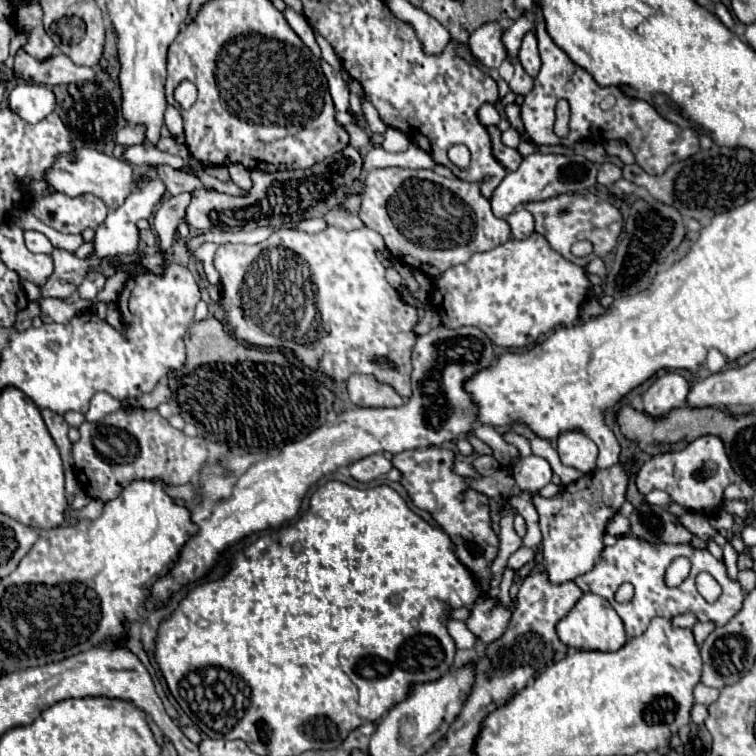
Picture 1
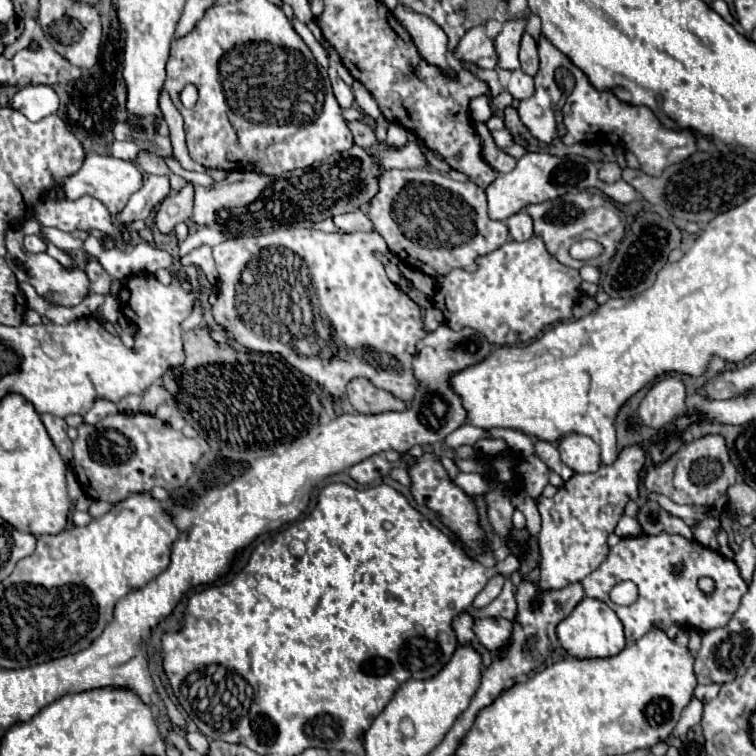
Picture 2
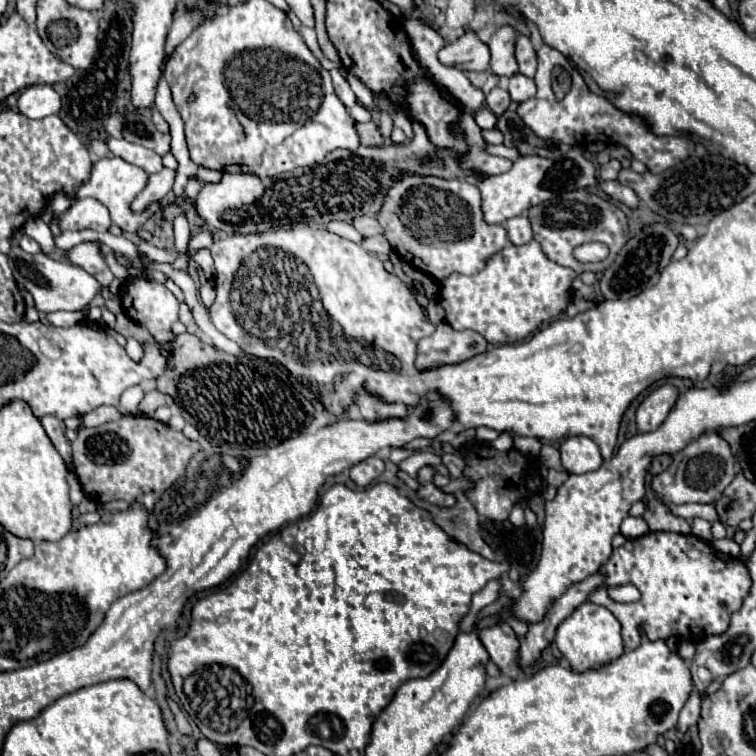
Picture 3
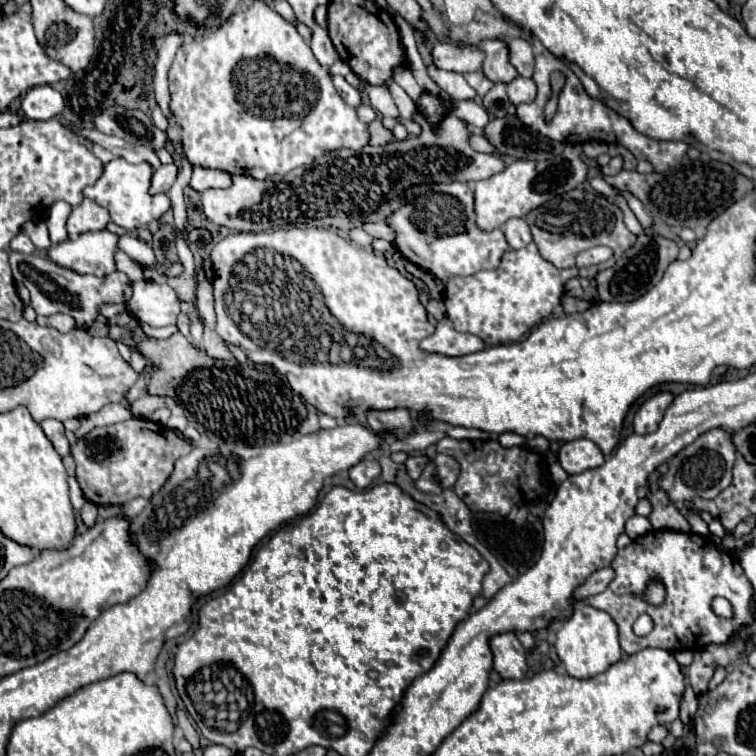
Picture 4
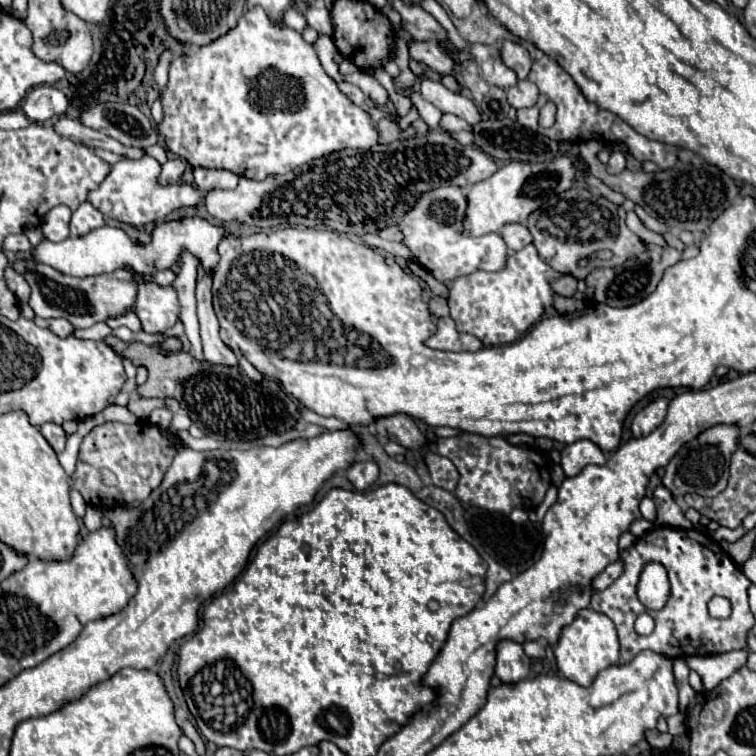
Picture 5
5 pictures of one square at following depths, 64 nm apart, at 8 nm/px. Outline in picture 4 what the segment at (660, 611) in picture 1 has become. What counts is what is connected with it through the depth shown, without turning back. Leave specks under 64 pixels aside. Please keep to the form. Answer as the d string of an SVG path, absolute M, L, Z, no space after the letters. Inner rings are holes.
M652 530L636 538L624 550L618 550L612 568L616 570L616 578L602 594L590 596L588 604L608 612L614 618L626 656L640 652L640 648L664 648L668 652L676 652L700 650L708 644L728 644L734 634L740 634L746 626L752 624L752 584L744 574L740 562L728 552L722 552L708 536L694 532ZM650 576L660 576L666 586L666 600L662 606L650 606L640 596ZM714 596L724 596L732 602L734 616L730 620L718 618L712 612L710 602ZM644 612L654 620L654 630L652 634L638 638L632 632L632 624Z

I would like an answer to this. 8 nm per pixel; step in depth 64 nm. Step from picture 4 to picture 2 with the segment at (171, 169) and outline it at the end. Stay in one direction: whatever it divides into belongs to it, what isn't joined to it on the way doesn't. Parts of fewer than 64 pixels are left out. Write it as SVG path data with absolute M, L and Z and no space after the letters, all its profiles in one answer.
M148 176L144 186L132 194L126 208L112 218L114 222L130 224L132 220L146 220L146 216L170 194L170 180L168 176Z

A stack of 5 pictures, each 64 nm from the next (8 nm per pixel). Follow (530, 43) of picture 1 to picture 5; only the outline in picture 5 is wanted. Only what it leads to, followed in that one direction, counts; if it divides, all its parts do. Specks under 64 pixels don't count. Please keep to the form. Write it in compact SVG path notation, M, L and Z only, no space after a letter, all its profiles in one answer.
M508 40L500 42L500 48L498 50L500 50L500 56L502 56L502 62L510 70L514 70L520 80L524 80L528 76L528 72L530 72L530 66L532 66L532 60L530 60L528 50L522 44L508 42Z

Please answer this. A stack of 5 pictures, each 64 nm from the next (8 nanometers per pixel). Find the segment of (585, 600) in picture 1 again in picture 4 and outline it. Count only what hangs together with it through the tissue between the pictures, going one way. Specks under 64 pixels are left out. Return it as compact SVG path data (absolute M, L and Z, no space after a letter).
M586 602L576 604L572 618L564 620L558 626L554 648L556 648L558 658L566 666L568 676L578 678L578 680L596 676L596 674L604 672L604 668L612 666L614 662L618 662L622 658L616 622L612 620L612 616L608 616L606 612L602 612L598 608L592 608Z

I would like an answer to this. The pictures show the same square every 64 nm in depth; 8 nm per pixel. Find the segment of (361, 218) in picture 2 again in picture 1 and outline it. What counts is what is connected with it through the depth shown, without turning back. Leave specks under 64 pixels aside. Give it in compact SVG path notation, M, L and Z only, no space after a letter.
M332 210L324 216L328 220L330 226L334 228L342 228L342 230L356 230L356 228L364 228L364 222L360 220L358 212L342 212L342 210Z

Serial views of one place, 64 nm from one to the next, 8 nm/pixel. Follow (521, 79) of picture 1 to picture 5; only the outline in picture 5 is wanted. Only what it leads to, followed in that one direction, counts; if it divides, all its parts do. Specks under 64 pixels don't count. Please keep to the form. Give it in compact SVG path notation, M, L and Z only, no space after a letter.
M518 80L516 86L506 90L506 96L508 96L510 106L514 106L516 110L518 108L530 108L538 100L538 88L530 80Z

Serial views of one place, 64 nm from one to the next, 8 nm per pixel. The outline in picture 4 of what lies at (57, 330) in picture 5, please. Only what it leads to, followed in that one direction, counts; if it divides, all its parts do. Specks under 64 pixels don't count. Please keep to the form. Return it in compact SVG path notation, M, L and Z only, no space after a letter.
M54 314L54 316L48 316L48 318L40 318L38 322L46 324L46 326L52 326L58 332L70 332L72 328L76 328L76 322L72 320L72 316L64 316L64 314Z

